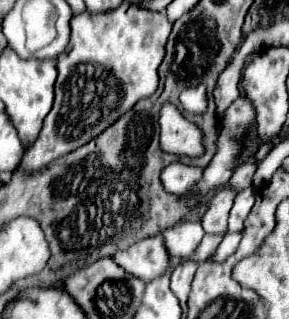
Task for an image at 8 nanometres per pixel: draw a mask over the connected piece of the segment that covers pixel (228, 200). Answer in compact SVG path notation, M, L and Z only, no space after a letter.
M226 186L224 192L216 192L206 214L202 216L202 228L208 234L220 234L226 230L228 214L230 214L230 208L232 208L236 196L238 196L238 190L234 190L230 186Z

